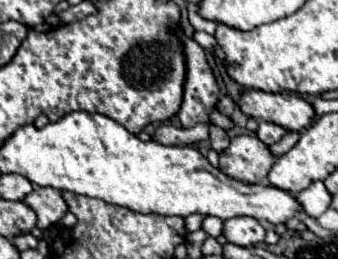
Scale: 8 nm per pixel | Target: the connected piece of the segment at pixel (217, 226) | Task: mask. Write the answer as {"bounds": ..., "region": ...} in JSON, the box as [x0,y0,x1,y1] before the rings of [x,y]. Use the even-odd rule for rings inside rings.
{"bounds":[202,216,222,238],"region":[[[206,216],[204,222],[202,222],[202,230],[204,230],[208,236],[216,238],[216,236],[222,234],[222,220],[218,220],[216,216]]]}

